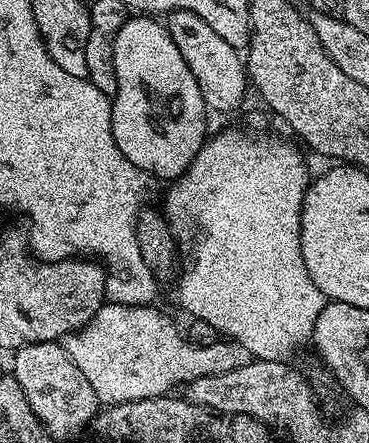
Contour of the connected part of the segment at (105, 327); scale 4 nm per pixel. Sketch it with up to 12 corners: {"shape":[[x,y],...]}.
{"shape":[[103,304],[60,345],[104,406],[254,359],[190,344],[152,306]]}

